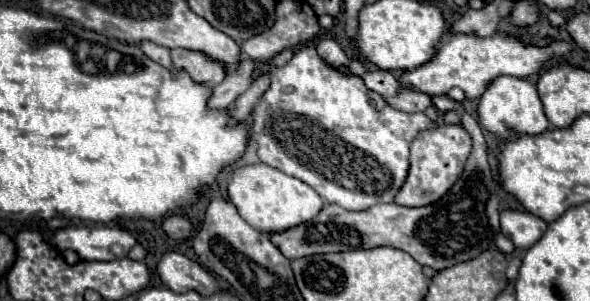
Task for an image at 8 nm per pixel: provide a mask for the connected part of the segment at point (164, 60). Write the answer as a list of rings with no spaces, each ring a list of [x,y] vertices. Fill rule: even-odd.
[[[144,40],[142,44],[140,44],[140,48],[144,50],[144,54],[148,54],[148,58],[152,58],[154,62],[160,62],[164,68],[172,68],[172,60],[170,60],[170,50],[168,48],[164,48],[164,46],[158,46],[158,44],[154,44],[154,42],[150,42],[150,40]]]

